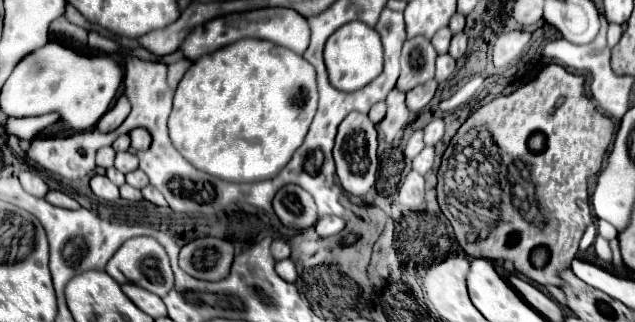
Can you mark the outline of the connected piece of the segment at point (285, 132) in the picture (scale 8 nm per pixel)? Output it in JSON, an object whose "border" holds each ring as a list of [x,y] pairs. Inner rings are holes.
{"border":[[[243,38],[191,64],[179,82],[169,116],[175,148],[197,170],[227,182],[277,176],[301,146],[317,110],[313,66],[271,42]]]}

